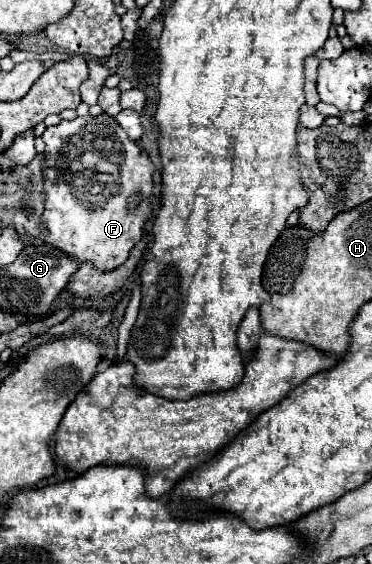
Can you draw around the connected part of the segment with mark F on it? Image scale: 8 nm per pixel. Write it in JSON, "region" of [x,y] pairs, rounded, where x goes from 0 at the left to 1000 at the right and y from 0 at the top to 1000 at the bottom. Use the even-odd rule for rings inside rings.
{"region":[[[288,200],[266,207],[228,204],[196,215],[164,215],[153,225],[126,225],[121,250],[121,378],[116,392],[132,406],[126,431],[164,441],[185,456],[212,463],[250,463],[261,477],[309,477],[341,456],[347,445],[384,420],[384,402],[411,378],[411,289],[401,275],[341,246],[331,225]]]}

